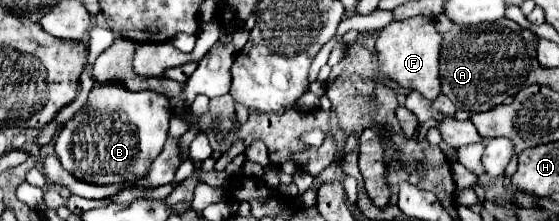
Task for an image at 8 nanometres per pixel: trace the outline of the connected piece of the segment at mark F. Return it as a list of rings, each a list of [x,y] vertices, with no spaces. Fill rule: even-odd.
[[[411,17],[399,23],[393,21],[381,31],[375,43],[381,73],[409,91],[419,91],[429,101],[433,101],[441,93],[439,51],[441,51],[441,35],[435,31],[433,19],[429,17]]]

